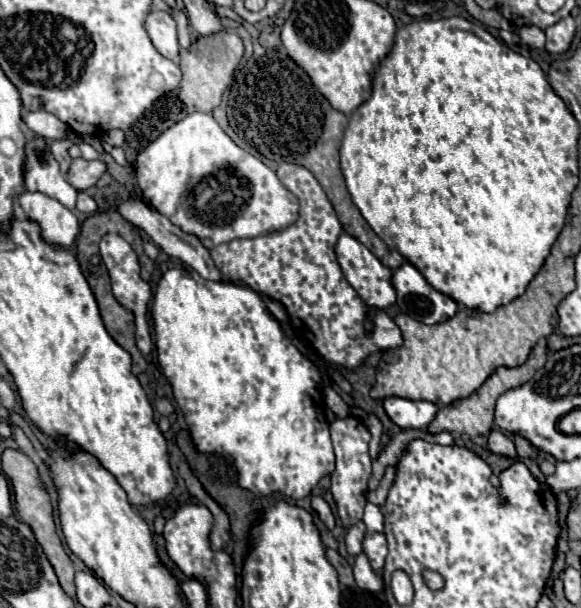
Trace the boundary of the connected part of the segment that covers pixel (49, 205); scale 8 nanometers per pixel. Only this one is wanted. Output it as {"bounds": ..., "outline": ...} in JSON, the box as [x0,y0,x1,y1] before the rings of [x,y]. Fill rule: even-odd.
{"bounds":[18,191,80,249],"outline":[[[24,191],[24,195],[20,195],[18,205],[18,217],[34,221],[40,227],[40,235],[48,245],[56,249],[68,249],[74,245],[80,227],[72,211],[68,211],[54,199],[48,199],[46,195],[30,191]]]}

